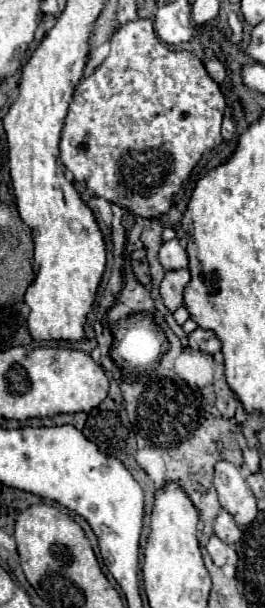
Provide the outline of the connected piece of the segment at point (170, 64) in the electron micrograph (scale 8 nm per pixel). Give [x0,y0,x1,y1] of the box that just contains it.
[60,19,226,219]

